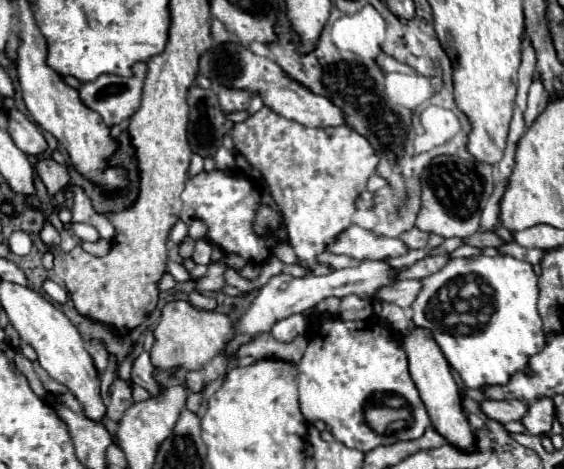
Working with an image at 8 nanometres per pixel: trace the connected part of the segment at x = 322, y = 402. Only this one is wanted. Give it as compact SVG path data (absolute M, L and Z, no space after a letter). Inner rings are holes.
M326 315L310 333L308 347L302 361L298 363L298 371L298 401L304 419L308 423L324 421L326 427L330 427L334 439L346 447L368 453L378 445L388 445L400 439L416 439L430 425L424 403L420 401L416 385L410 379L406 353L400 347L396 333L390 333L390 329L380 321L342 321L338 317ZM376 391L398 393L408 401L404 423L398 421L388 425L386 433L376 433L364 419L364 401Z

